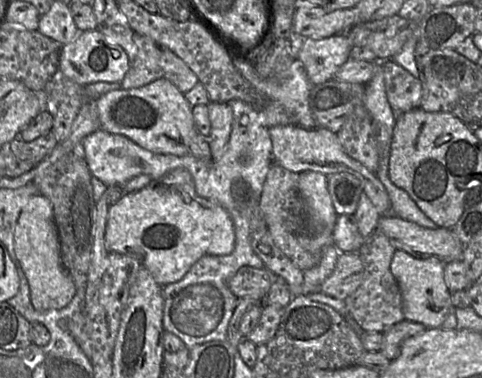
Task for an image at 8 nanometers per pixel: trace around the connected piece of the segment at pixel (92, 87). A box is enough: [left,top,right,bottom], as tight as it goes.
[82,32,199,104]

